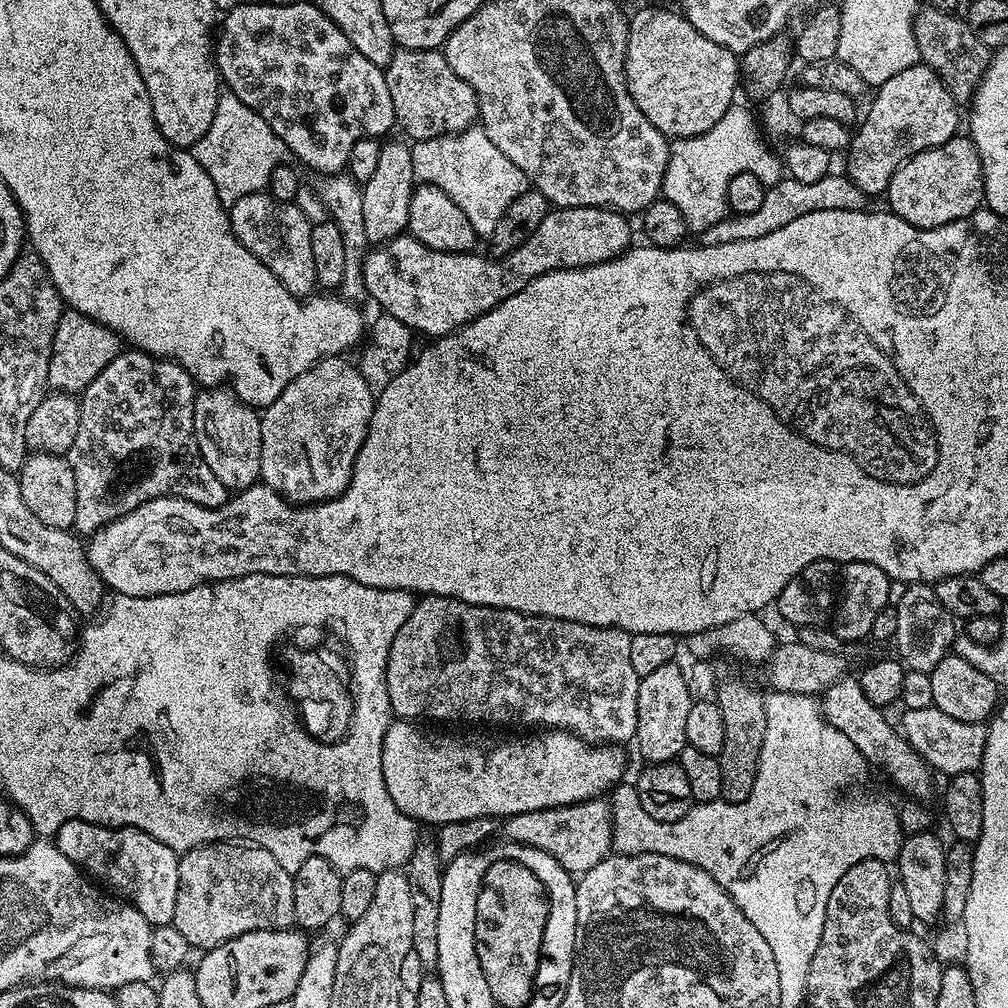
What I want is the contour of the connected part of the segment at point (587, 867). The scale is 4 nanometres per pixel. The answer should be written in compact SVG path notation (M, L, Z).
M607 799L583 800L561 808L530 810L512 819L512 834L508 840L513 844L525 844L550 854L567 872L583 874L594 870L613 851L612 805Z

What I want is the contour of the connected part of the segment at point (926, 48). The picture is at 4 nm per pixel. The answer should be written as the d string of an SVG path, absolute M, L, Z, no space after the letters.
M927 6L917 11L914 22L914 38L918 42L920 59L926 67L932 68L942 78L946 90L956 99L957 105L964 106L976 93L976 85L988 68L990 50L970 30L967 19L956 14L940 12Z

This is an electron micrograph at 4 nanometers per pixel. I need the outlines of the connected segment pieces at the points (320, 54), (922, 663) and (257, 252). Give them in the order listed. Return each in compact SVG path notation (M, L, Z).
M241 2L227 9L214 40L214 55L223 87L258 113L291 155L293 152L306 167L321 172L324 178L347 169L354 142L387 137L396 124L394 102L390 102L390 90L386 90L383 67L370 62L370 58L362 58L354 50L354 42L311 2L294 2L290 6Z
M909 584L903 591L904 593L900 597L897 595L894 600L897 612L897 626L893 636L897 652L895 655L907 671L930 673L934 666L938 666L938 662L942 662L942 658L952 652L952 643L958 635L957 621L938 600L933 585Z
M266 190L246 194L230 206L232 229L237 238L290 290L290 294L307 298L317 291L314 254L310 247L312 223L295 202L282 202Z

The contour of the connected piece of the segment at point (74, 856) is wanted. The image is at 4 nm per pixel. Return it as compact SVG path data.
M85 820L66 822L56 832L54 843L89 877L105 880L113 893L132 892L130 903L140 911L142 918L146 918L146 922L153 926L171 924L174 902L178 902L180 856L170 850L170 846L137 828L108 828L105 824L91 824Z

